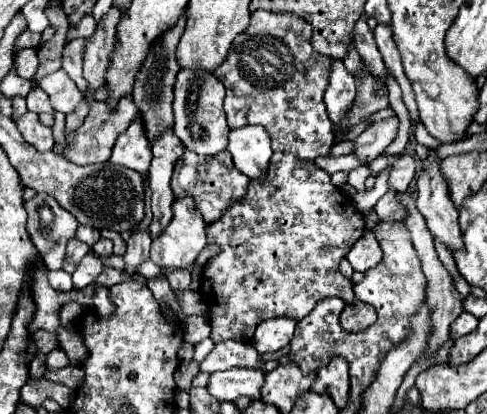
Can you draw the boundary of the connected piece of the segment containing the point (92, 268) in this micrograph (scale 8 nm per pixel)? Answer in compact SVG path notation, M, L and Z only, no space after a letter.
M92 253L84 255L84 259L80 261L78 269L76 269L74 275L72 275L74 287L76 287L76 289L82 289L82 287L92 285L92 283L98 279L100 273L102 273L102 261L100 261L96 255L92 255Z

